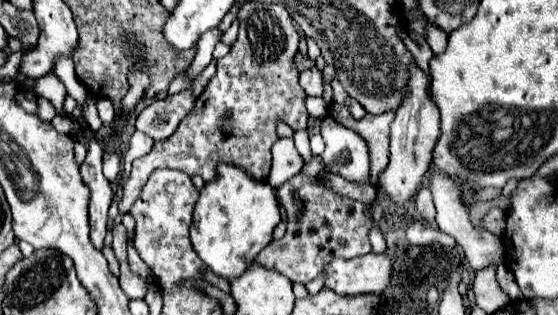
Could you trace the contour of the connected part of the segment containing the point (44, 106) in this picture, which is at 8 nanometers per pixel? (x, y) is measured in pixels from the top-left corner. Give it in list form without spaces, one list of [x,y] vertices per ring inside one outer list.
[[[38,97],[38,111],[37,116],[42,119],[42,121],[50,122],[56,115],[55,108],[52,103],[43,97]]]

